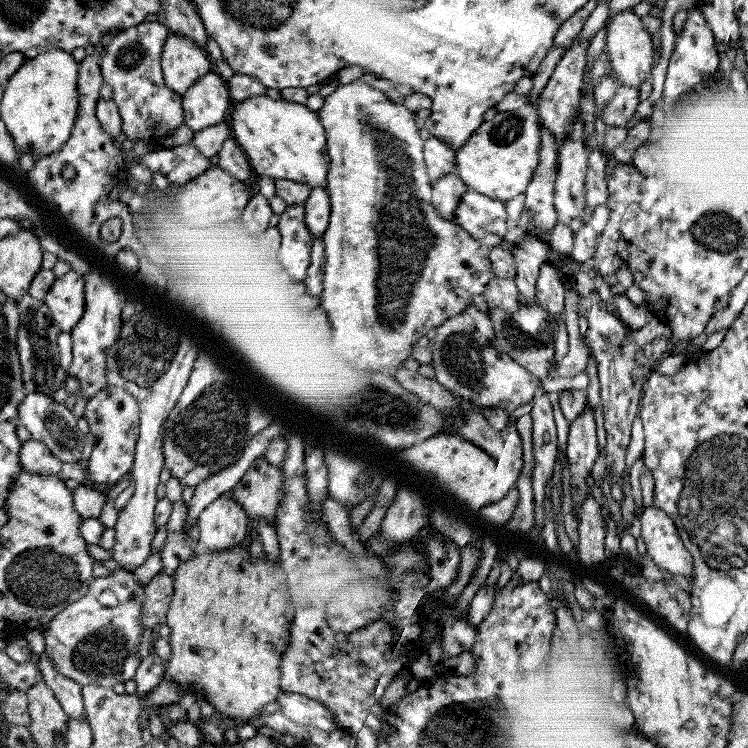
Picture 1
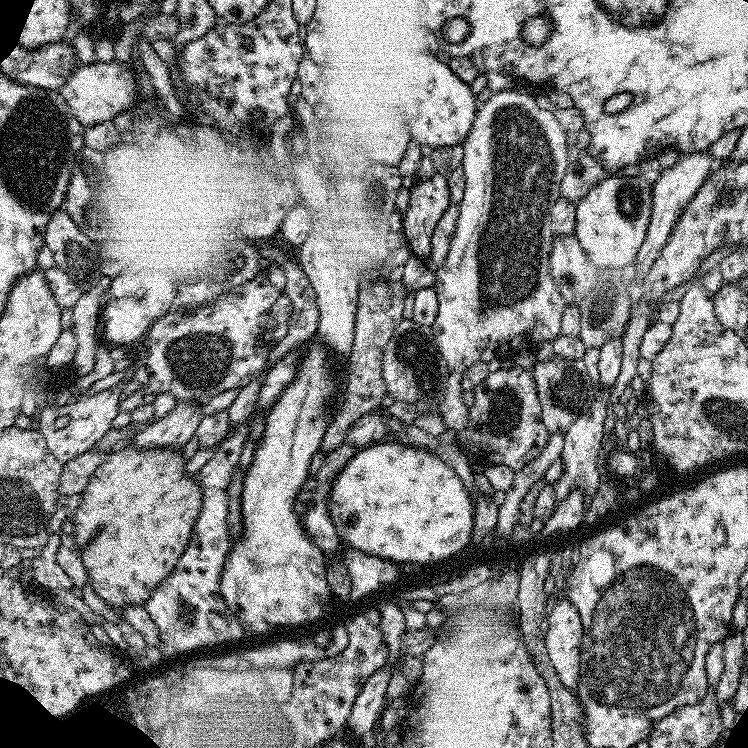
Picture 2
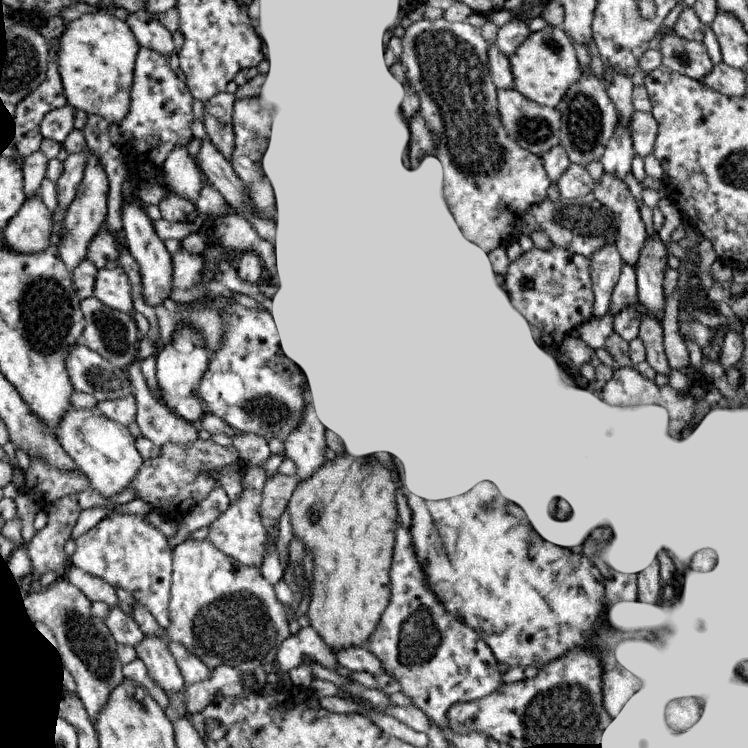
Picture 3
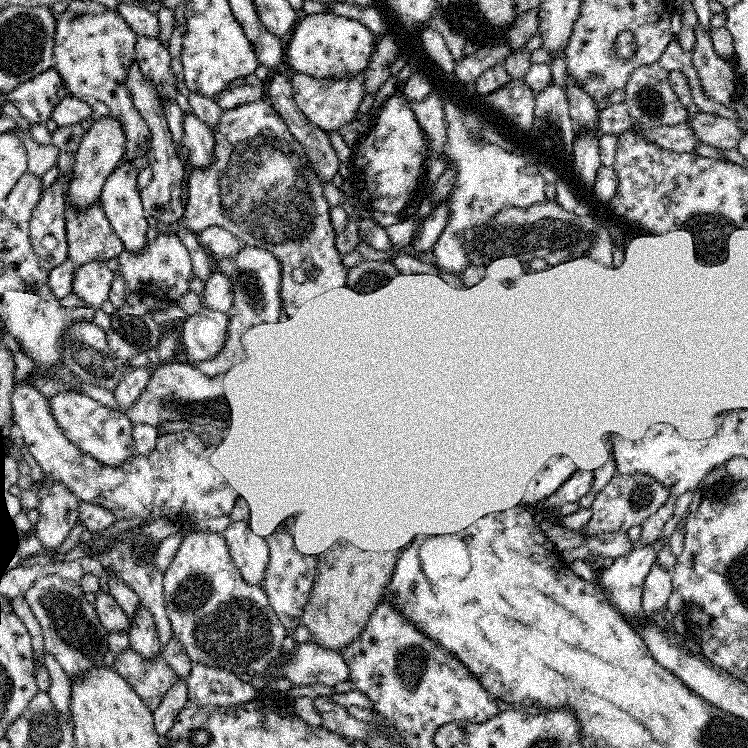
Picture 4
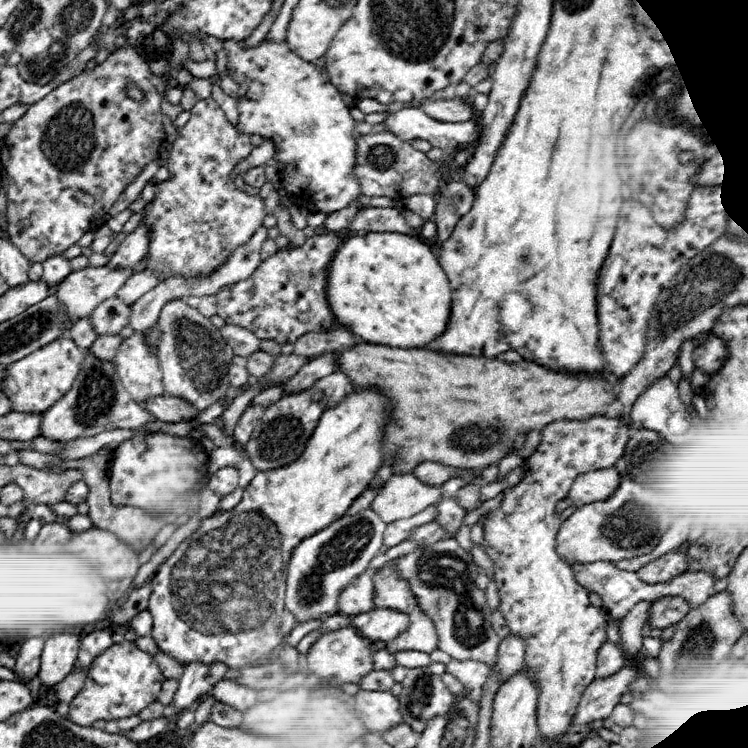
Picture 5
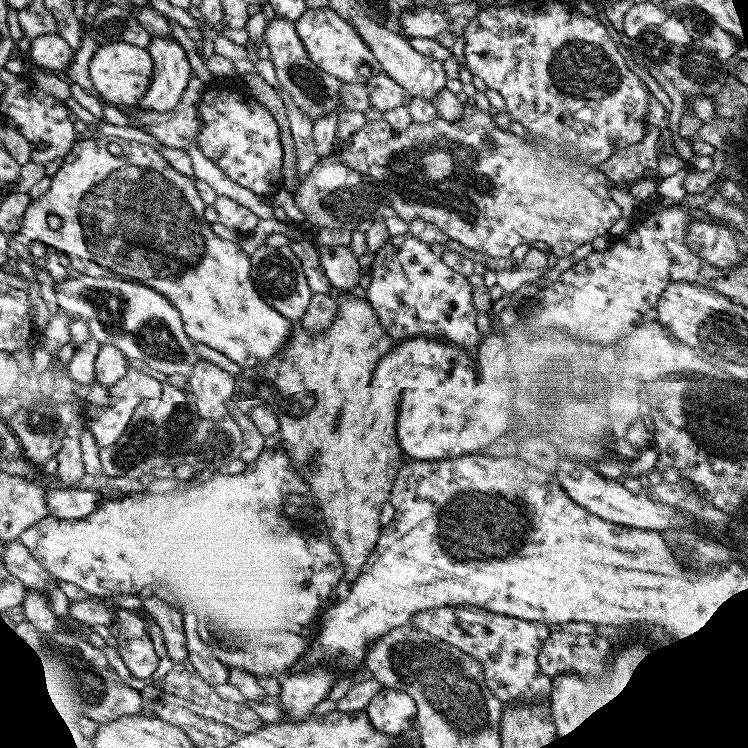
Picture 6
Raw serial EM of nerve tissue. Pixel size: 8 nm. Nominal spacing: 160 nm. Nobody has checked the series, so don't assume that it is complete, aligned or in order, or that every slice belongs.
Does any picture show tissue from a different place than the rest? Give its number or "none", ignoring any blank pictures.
none

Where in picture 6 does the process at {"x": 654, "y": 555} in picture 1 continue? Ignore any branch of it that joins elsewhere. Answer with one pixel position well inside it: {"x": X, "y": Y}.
{"x": 716, "y": 328}

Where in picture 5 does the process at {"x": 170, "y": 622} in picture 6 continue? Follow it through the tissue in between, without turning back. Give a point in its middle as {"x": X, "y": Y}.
{"x": 658, "y": 569}

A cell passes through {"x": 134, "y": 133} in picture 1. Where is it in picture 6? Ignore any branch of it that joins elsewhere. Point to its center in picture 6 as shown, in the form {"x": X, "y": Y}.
{"x": 40, "y": 117}

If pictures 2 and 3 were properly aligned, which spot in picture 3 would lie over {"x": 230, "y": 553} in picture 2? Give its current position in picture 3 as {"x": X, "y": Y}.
{"x": 429, "y": 547}

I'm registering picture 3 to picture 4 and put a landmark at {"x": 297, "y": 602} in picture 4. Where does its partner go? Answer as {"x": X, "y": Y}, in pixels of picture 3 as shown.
{"x": 302, "y": 589}

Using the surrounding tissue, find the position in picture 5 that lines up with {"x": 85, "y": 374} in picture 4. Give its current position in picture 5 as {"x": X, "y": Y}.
{"x": 479, "y": 716}

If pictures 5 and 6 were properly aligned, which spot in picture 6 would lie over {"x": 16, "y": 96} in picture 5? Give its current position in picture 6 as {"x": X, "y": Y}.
{"x": 619, "y": 20}

